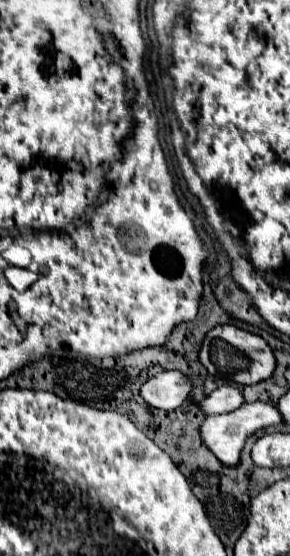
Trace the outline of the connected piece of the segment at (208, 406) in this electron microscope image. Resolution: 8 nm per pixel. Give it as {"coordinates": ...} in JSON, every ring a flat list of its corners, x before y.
{"coordinates":[[222,385,198,401,198,409,204,415,220,415,230,413,242,405,242,391,232,385]]}

